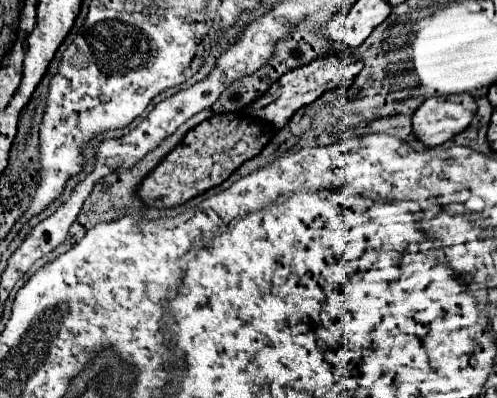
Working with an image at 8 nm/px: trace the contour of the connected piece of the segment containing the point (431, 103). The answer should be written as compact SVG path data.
M448 95L426 99L412 117L416 139L432 149L460 135L472 121L476 103L470 95Z

